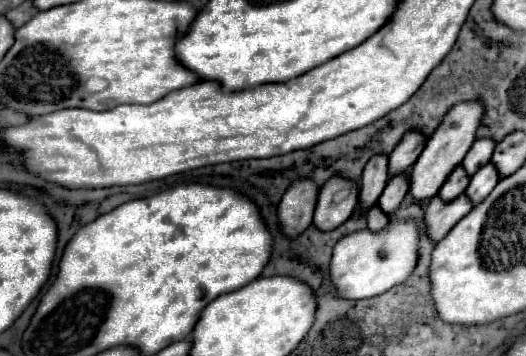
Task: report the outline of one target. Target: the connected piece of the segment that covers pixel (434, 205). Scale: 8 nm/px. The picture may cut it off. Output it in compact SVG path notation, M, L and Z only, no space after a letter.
M466 192L460 194L456 200L452 202L444 202L440 196L434 196L428 204L426 210L426 224L428 224L428 236L436 242L440 242L448 230L452 230L452 226L466 216L472 210L472 202L468 200Z

